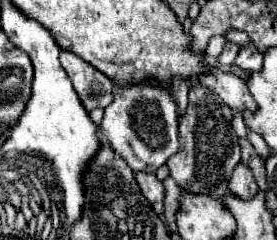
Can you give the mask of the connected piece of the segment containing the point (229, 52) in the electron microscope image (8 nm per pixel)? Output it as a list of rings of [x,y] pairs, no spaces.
[[[227,41],[227,43],[225,43],[225,47],[223,47],[223,51],[221,51],[221,55],[219,55],[219,61],[221,61],[223,65],[231,65],[231,63],[235,61],[235,57],[237,57],[239,49],[241,49],[241,47],[239,47],[237,43]]]

